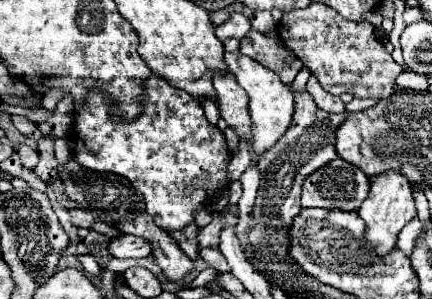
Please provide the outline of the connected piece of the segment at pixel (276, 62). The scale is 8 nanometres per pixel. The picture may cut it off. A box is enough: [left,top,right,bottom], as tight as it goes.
[239,31,303,85]

